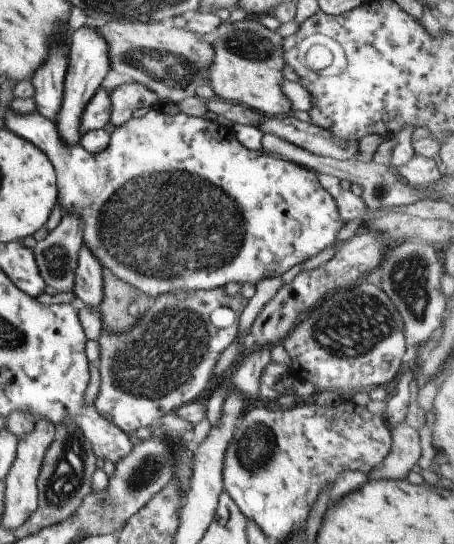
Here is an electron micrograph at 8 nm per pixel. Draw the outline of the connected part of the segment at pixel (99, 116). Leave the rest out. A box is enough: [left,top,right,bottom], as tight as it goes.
[79,87,111,136]

